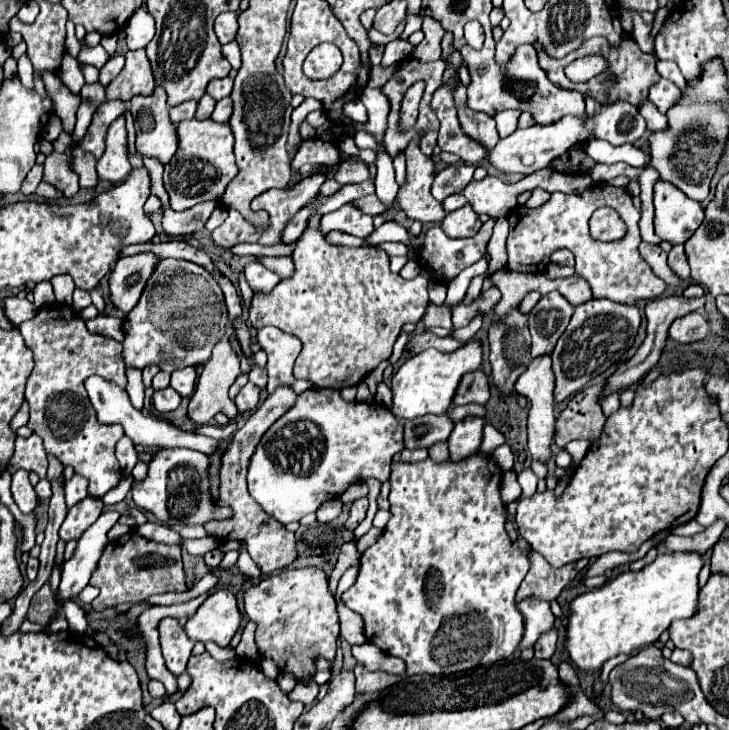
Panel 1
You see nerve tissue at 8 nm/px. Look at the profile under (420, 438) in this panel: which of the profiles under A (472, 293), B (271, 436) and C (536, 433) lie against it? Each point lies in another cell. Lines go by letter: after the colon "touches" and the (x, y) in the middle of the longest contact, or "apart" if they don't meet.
A: apart
B: touches (403, 434)
C: apart

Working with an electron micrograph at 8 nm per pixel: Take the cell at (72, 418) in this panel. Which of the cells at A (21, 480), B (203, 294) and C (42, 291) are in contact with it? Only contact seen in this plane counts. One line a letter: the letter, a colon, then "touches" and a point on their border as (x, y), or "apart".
A: apart
B: touches (122, 355)
C: touches (46, 305)

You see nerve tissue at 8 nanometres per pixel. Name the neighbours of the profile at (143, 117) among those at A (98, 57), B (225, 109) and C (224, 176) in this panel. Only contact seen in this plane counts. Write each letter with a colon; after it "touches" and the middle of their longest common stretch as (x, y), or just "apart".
A: apart
B: apart
C: touches (177, 145)

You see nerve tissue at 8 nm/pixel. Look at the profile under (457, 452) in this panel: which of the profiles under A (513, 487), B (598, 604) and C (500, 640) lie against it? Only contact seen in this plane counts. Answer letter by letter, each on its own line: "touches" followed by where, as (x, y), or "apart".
A: apart
B: apart
C: touches (464, 458)

